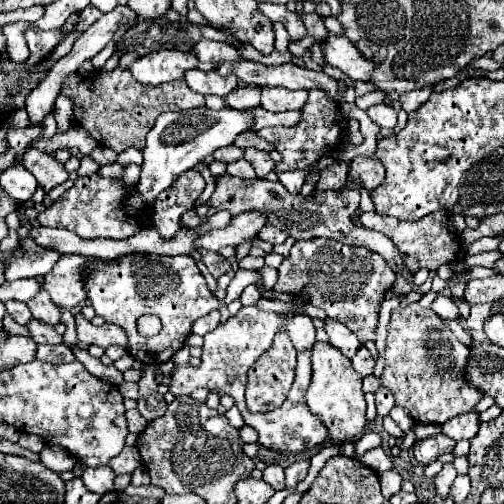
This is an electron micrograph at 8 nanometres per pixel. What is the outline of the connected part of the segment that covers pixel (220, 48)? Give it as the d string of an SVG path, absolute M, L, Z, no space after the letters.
M198 40L194 44L194 54L200 62L234 62L240 60L240 52L224 42L212 42L212 40Z

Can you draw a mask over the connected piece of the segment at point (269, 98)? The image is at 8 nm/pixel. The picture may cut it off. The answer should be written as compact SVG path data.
M262 88L262 108L270 112L302 110L308 98L306 90L286 90L286 88Z

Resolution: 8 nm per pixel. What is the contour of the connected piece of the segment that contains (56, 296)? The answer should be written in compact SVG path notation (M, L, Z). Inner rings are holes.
M62 256L52 272L44 276L44 290L50 294L54 304L64 310L72 310L80 302L86 300L86 292L82 288L82 274L80 268L86 268L86 256Z

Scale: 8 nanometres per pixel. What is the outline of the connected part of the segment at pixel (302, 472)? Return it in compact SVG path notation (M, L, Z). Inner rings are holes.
M298 460L298 462L294 462L292 466L286 468L286 490L296 488L306 478L308 466L310 466L308 460Z

